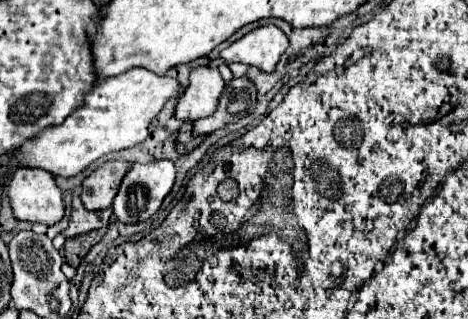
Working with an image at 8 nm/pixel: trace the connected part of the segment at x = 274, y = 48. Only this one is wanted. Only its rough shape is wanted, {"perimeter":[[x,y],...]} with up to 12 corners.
{"perimeter":[[264,24],[242,36],[220,58],[272,72],[286,34]]}

